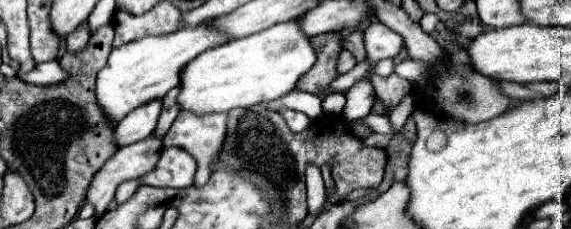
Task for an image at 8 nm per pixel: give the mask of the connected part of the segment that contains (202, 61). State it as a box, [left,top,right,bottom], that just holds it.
[178,21,316,115]

